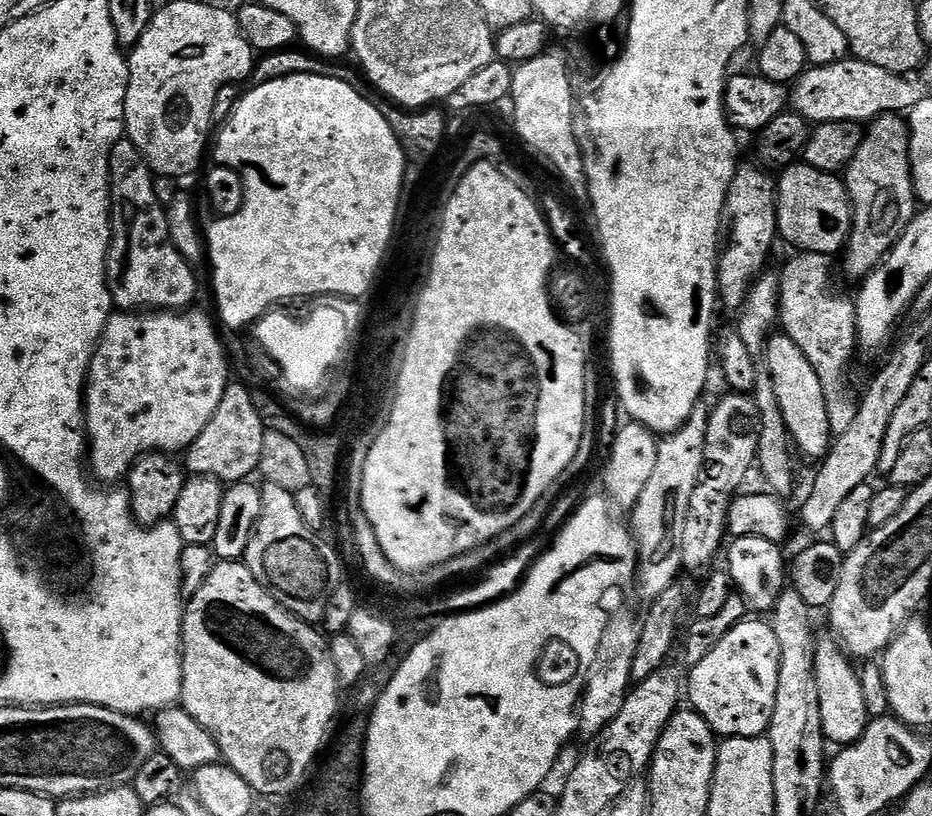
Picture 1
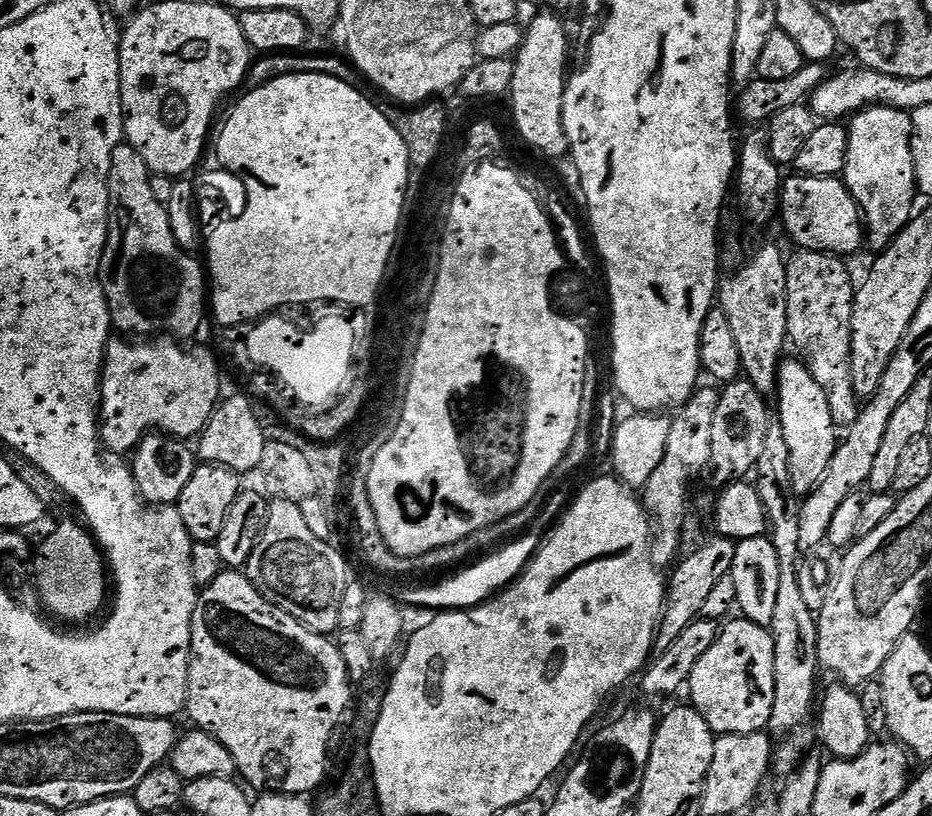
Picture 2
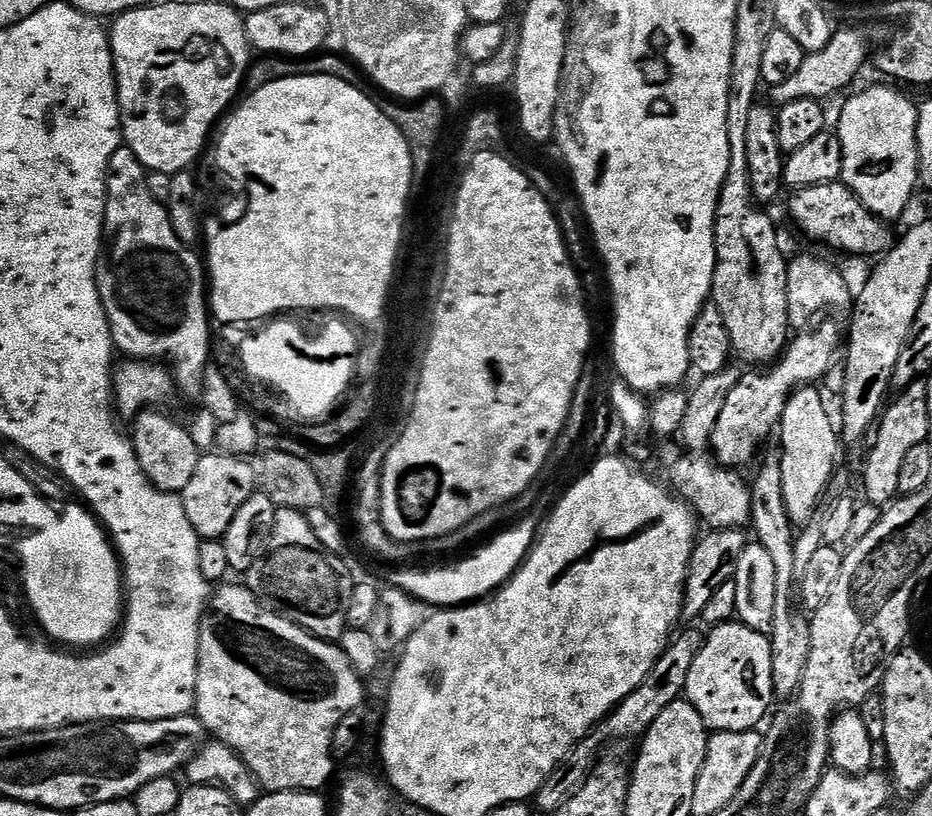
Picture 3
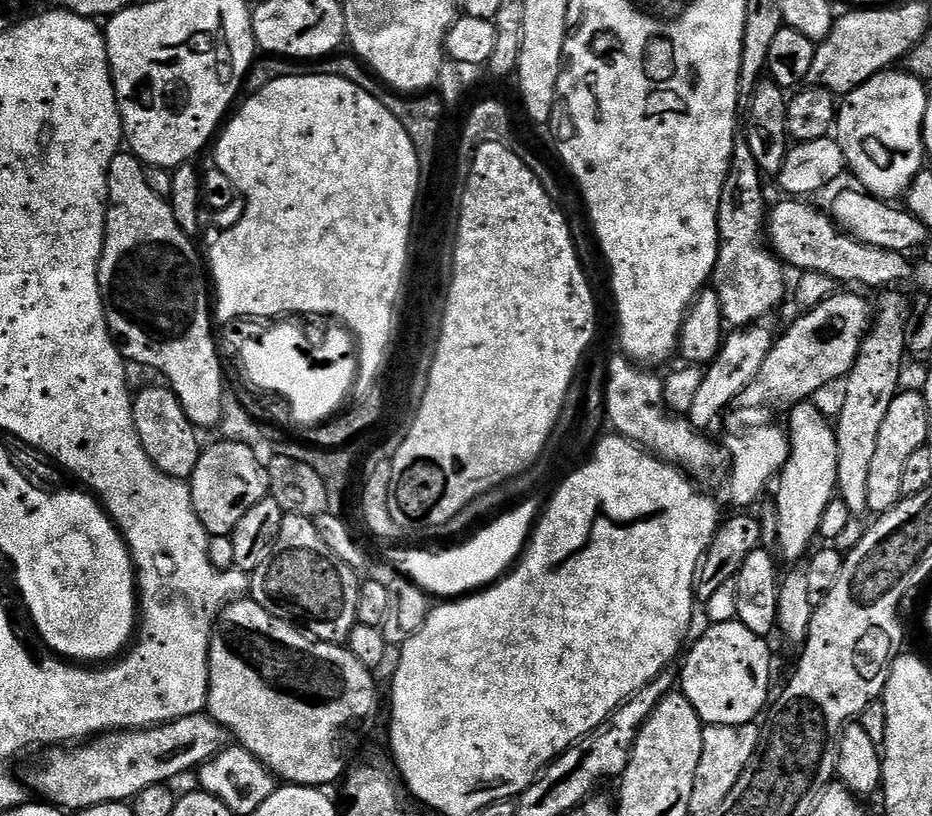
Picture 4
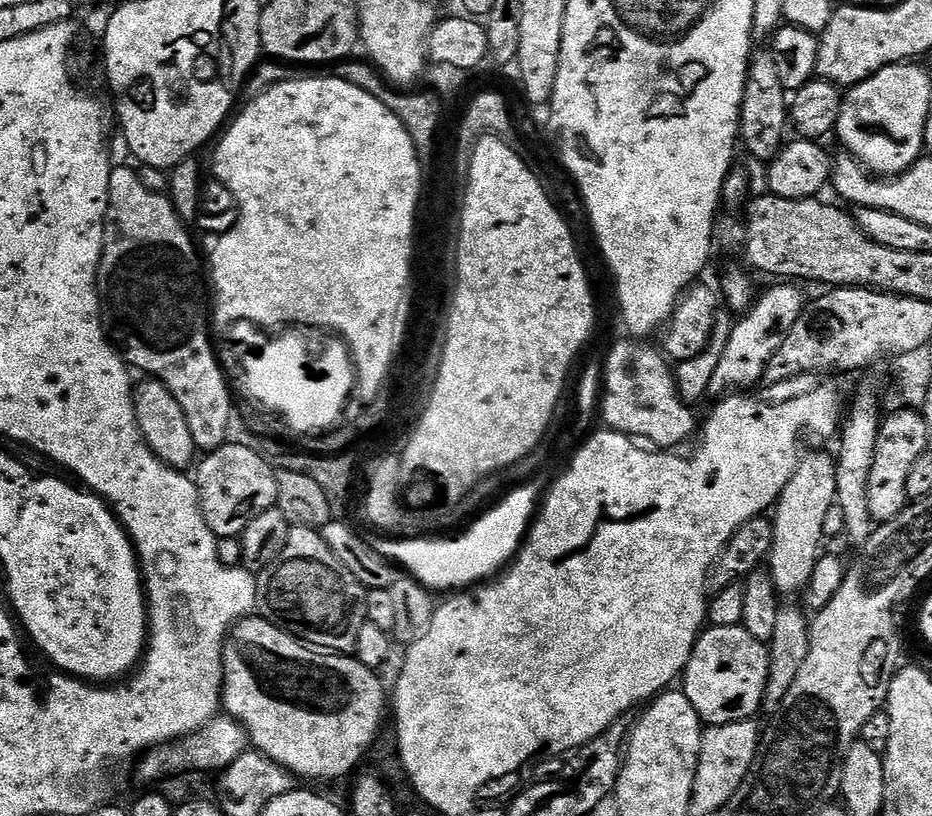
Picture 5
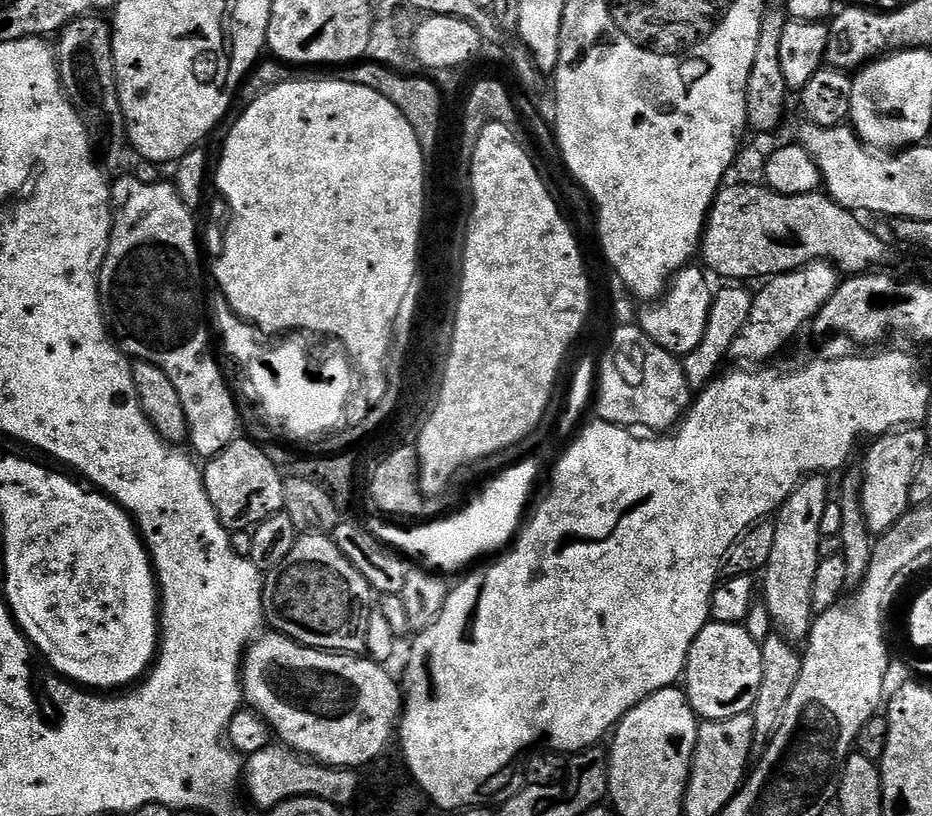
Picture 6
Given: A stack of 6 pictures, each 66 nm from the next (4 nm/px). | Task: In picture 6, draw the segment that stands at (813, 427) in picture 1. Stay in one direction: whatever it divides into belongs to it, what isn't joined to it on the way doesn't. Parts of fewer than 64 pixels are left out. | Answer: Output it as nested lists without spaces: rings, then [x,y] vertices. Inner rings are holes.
[[[812,474],[801,480],[800,485],[780,508],[775,517],[774,551],[770,562],[762,570],[762,603],[772,616],[775,631],[785,640],[804,642],[812,628],[812,591],[821,558],[818,552],[821,540],[822,513],[830,502],[828,484],[823,475]]]

